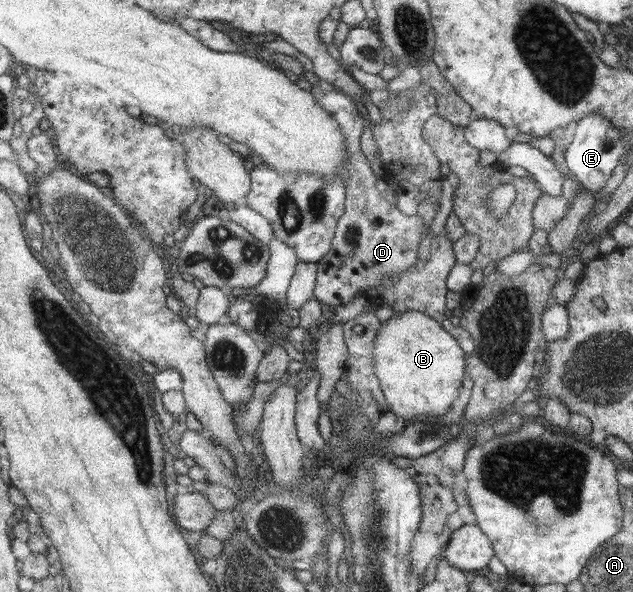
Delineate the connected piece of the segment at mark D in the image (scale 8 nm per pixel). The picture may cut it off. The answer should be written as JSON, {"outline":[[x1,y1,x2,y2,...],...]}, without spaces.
{"outline":[[317,86,312,89,318,102,329,112,346,137,346,163,343,169,349,173,346,183,345,212,338,220,330,252,318,262,318,282,315,299,324,309,345,306,366,289,376,287,388,275,400,273,418,261,417,250,421,238,429,233,421,217,403,215,394,205,389,205,375,189,375,180,369,162,359,150,359,135,363,127,360,107,337,89,322,93]]}

